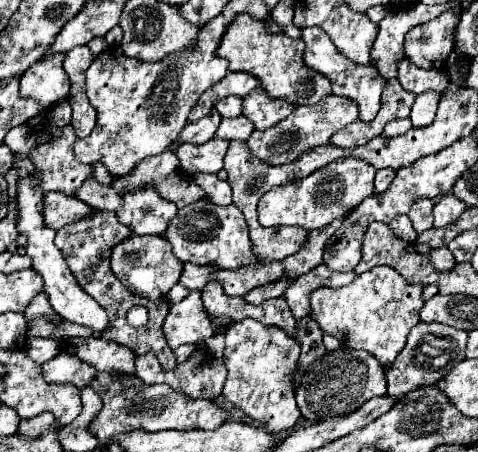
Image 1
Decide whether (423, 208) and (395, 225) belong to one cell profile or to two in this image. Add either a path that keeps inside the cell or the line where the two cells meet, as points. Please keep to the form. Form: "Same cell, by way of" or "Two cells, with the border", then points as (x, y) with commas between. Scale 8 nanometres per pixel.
Two cells, with the border (407, 215), (411, 219), (413, 228), (415, 229), (415, 232), (418, 235)

